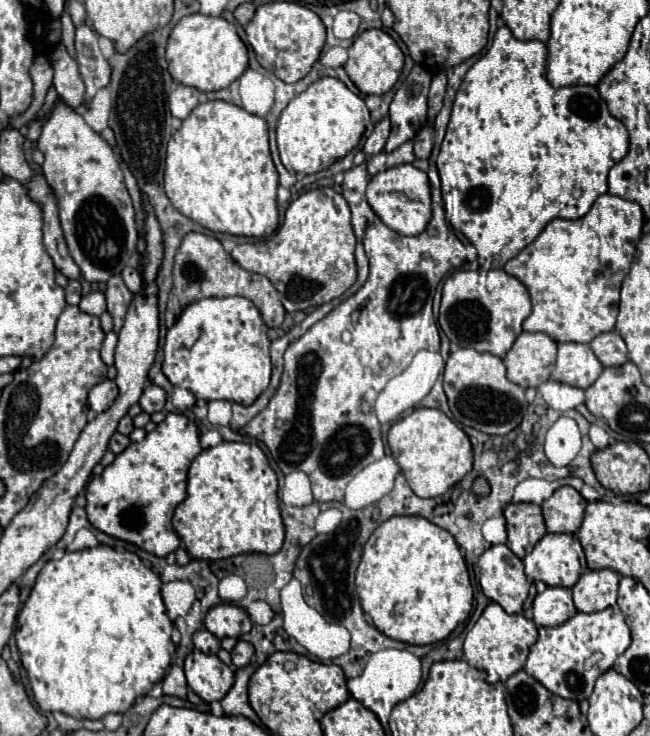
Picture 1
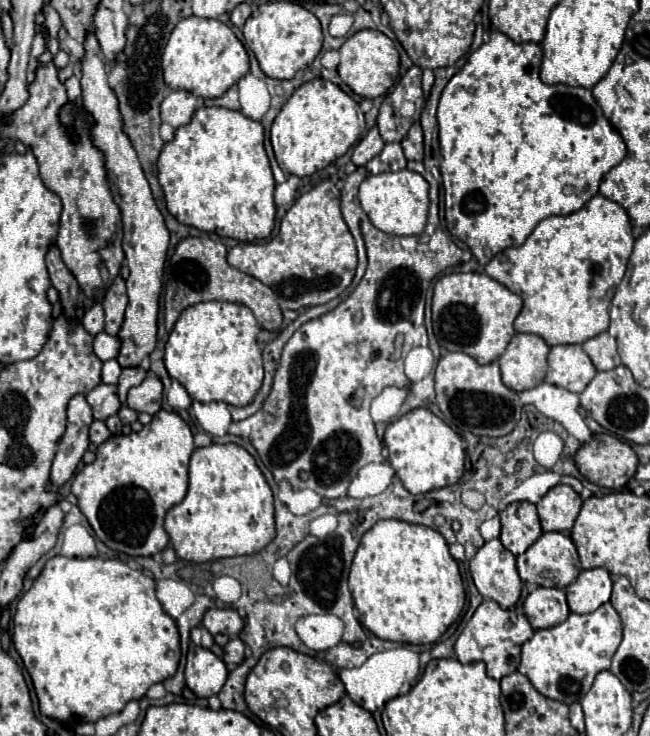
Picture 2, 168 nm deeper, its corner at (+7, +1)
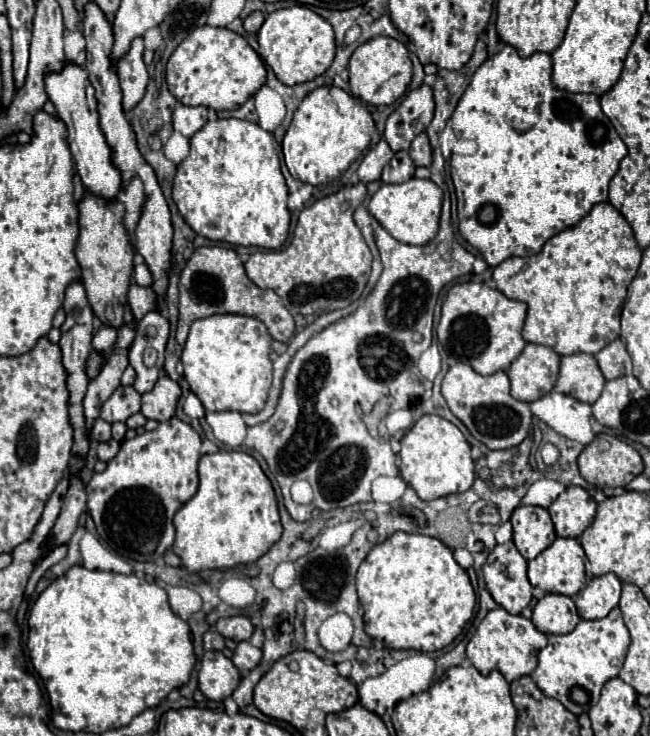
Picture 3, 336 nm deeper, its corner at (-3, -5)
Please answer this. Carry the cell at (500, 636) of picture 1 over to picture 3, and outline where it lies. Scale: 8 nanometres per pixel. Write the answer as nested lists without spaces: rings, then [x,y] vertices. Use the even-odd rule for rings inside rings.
[[[498,606],[490,610],[486,618],[480,622],[480,626],[476,628],[472,640],[468,642],[466,656],[482,674],[488,674],[492,672],[492,668],[496,668],[508,682],[514,682],[536,668],[538,664],[536,654],[544,646],[546,646],[546,634],[538,632],[532,620],[524,616],[508,614],[504,608]]]

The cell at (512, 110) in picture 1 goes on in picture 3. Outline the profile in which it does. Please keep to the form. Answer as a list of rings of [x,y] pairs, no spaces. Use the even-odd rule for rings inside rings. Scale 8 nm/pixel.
[[[506,44],[474,72],[450,118],[458,138],[470,138],[478,144],[476,154],[450,160],[460,220],[458,228],[462,238],[472,244],[492,268],[510,256],[536,254],[552,234],[580,222],[594,204],[606,202],[608,184],[618,172],[620,160],[628,154],[626,144],[602,112],[600,98],[596,94],[564,92],[552,84],[551,76],[550,54],[536,52],[522,58]]]

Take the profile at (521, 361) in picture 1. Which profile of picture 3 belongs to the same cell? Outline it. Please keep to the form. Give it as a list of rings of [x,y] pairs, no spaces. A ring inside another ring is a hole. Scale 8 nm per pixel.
[[[526,344],[522,354],[510,364],[510,394],[522,402],[534,402],[554,390],[560,356],[542,344]]]

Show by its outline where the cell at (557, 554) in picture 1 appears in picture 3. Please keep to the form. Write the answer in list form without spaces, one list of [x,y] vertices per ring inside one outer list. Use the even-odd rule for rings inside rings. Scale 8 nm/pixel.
[[[556,538],[552,546],[528,562],[530,584],[542,592],[574,596],[586,584],[584,550],[574,538]]]

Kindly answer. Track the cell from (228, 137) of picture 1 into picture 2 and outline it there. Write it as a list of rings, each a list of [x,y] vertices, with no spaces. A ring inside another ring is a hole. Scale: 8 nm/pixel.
[[[200,108],[194,112],[190,124],[180,126],[172,142],[164,144],[158,158],[158,180],[164,190],[168,212],[182,224],[214,232],[218,236],[236,238],[240,242],[252,242],[268,238],[274,220],[274,176],[266,150],[264,128],[256,120],[248,120],[242,112],[228,108]]]

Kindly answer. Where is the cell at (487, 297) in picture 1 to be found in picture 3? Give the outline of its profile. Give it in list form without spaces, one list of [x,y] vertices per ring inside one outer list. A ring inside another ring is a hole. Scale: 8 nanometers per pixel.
[[[484,282],[454,284],[442,304],[442,318],[436,330],[438,340],[448,356],[470,364],[480,374],[508,370],[512,360],[526,346],[526,340],[522,338],[526,310],[528,306],[524,302],[510,300],[500,290],[494,290]]]

